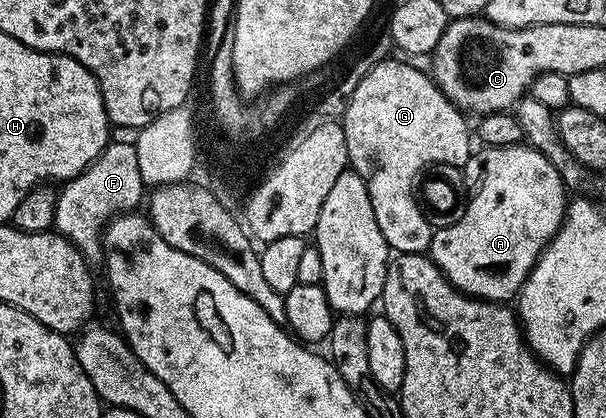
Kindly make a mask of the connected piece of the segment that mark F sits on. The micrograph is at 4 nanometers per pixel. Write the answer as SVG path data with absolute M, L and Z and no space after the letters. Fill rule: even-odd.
M135 143L106 144L100 156L80 175L66 181L62 188L57 195L54 229L76 245L77 251L90 267L102 267L107 255L102 240L105 224L109 222L111 215L134 209L131 207L140 200L145 191Z

